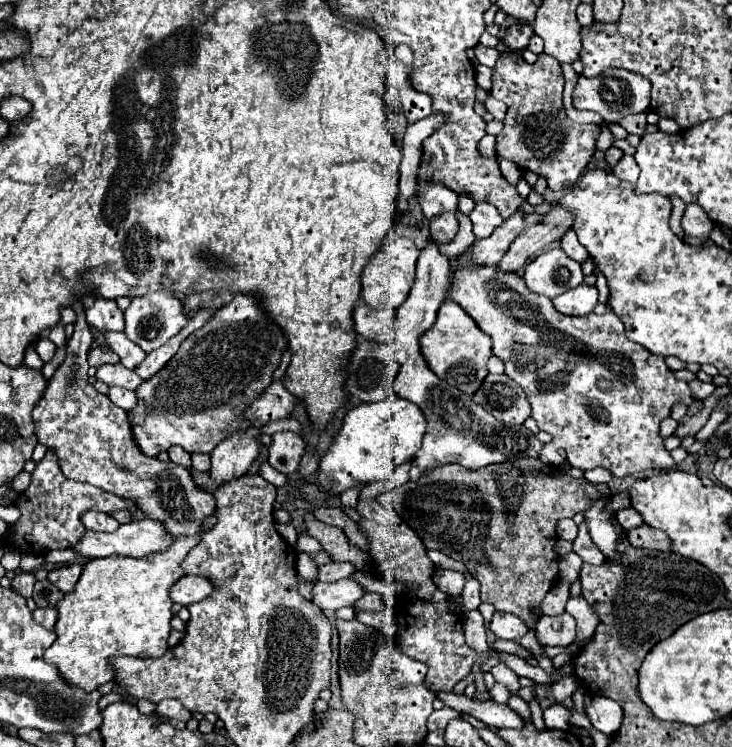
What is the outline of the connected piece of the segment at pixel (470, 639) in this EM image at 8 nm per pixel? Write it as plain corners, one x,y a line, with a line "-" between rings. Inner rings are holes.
479,610
463,614
463,630
465,630
465,640
471,648
475,648
477,652
479,650
489,652
489,644
485,642
485,622

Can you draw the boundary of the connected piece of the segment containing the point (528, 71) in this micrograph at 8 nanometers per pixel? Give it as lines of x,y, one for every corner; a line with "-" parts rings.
509,50
503,52
501,58
495,64
495,74
493,74
493,88
491,96
507,104
507,116
503,120
503,130
497,136
497,154
499,158
507,158
515,162
523,170
531,170
539,176
547,178
547,184
551,190
563,190
563,188
573,188
577,180
583,176
587,164
591,162
595,154
595,140
601,134
601,128
597,124
577,124
567,118
565,108
563,108
563,74
561,66
555,58
549,58
547,54
539,54
537,62
529,64
521,56
521,52

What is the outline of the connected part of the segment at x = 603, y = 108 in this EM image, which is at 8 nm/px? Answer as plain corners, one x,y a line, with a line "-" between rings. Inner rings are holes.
611,68
607,70
607,76
601,74
595,78
579,76
579,82
573,90
573,106
577,110
593,110
601,114
605,122
619,122
619,118
625,118
627,114
649,110
649,100
651,100
649,90
651,90
651,82
647,78
621,68

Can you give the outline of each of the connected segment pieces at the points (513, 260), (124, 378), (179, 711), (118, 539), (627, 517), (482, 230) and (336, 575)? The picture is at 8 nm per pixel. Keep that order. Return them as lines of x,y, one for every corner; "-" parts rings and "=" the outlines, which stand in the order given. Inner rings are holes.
557,204
549,214
545,214
543,224
539,224
535,228
529,228
529,230
527,228
523,230
523,234
511,244
509,252
499,262
499,268
509,270
509,272
517,272
527,262
527,258
535,256
545,246
561,240
561,236
571,226
573,226
571,212
567,212
563,206
=
121,364
99,366
95,378
105,382
107,386
121,386
121,388
127,388
127,390
135,390
143,382
133,370
121,366
=
161,700
157,704
155,712
163,718
173,718
173,720
181,720
181,722
191,720
191,712
187,708
183,708
183,704
179,700
=
143,518
143,520
135,520
135,522
129,522
129,524
121,524
115,532
111,534
105,534
105,532
93,532
93,530
87,530
89,534
83,536
83,540
75,546
75,550
85,556
85,558
105,558
105,556
113,556
113,554
119,554
119,556
133,556
133,558
141,558
149,552
161,552
161,550
167,550
171,544
173,544
173,534
169,534
165,530
165,524
163,522
157,522
153,518
=
625,508
625,510
619,510
615,514
615,518
619,520
619,524
625,528
625,530
631,530
631,528
637,528
639,524
645,524
643,518
633,510
633,508
=
479,202
475,206
475,210
469,214
471,222
473,222
473,234
475,238
487,238
491,236
491,232
501,226
503,218
499,216
499,212
495,210
495,206
491,202
=
331,562
331,564
325,564
317,570
317,580
319,582
335,582
341,578
349,578
353,572
355,572
355,568
351,564

